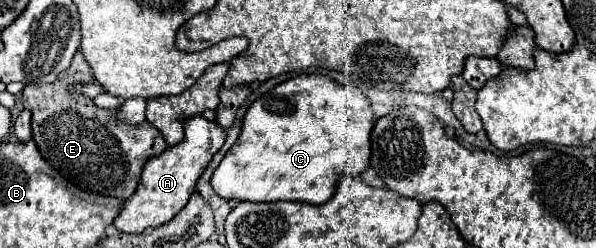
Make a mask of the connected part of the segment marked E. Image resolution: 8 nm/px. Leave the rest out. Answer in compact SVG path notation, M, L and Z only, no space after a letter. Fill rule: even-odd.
M78 50L70 68L60 74L54 84L28 84L24 88L24 108L32 112L34 142L44 160L78 188L128 200L138 186L146 160L162 154L168 148L168 142L150 122L142 122L140 126L114 122L114 118L110 118L114 110L98 108L94 100L68 90L72 84L86 84L90 80L94 80L94 76Z

